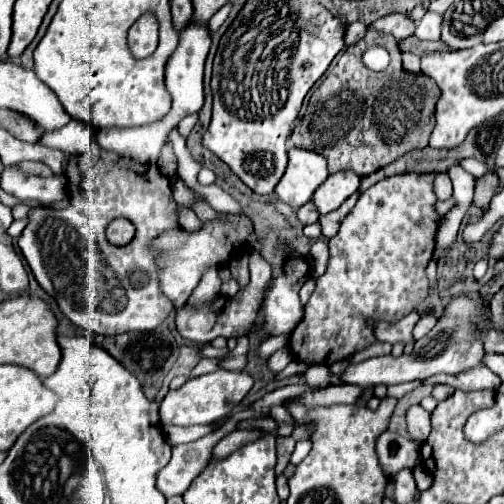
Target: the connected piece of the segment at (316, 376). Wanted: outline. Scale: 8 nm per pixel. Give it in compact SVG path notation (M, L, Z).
M311 366L305 374L307 374L307 384L320 389L327 387L327 384L329 384L329 376L331 376L331 372L329 372L327 366Z

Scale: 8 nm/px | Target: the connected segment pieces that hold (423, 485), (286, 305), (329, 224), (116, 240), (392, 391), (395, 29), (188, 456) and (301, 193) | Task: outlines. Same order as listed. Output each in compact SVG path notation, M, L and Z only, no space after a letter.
M421 463L415 465L412 469L418 490L427 490L433 482L431 472L429 472Z
M279 246L277 248L281 252L281 256L285 258L283 262L283 274L279 278L273 278L267 292L265 292L265 298L263 298L263 306L261 306L261 312L265 316L265 322L263 322L263 330L267 330L269 334L277 336L277 334L283 334L283 332L291 332L303 318L303 304L299 300L299 288L303 286L303 282L307 282L311 276L309 276L309 264L303 256L299 256L297 252L291 250L291 246Z
M355 192L355 194L353 194L345 204L341 204L337 210L333 210L333 212L329 212L327 216L321 216L321 218L319 218L321 230L323 230L323 236L325 236L325 238L333 238L333 236L337 234L341 220L343 220L343 218L349 214L349 210L355 206L357 198L359 198L359 192Z
M123 218L113 220L113 222L107 226L107 240L109 240L111 244L115 244L115 246L125 246L125 244L129 244L131 238L133 238L133 234L135 234L133 224L131 224L129 220L123 220Z
M415 380L413 382L391 385L391 388L387 388L387 396L399 400L399 398L403 398L407 392L412 391L421 384L421 380Z
M393 12L393 14L387 14L387 16L379 18L379 20L373 22L369 28L387 32L387 34L395 36L395 38L401 42L401 40L405 40L405 38L409 38L409 36L415 34L415 20L411 20L407 14Z
M243 410L229 418L223 427L221 426L215 432L211 432L195 442L173 446L169 464L157 474L159 492L167 498L181 496L189 488L191 480L195 480L195 476L199 476L199 472L205 468L205 464L211 456L211 448L215 446L217 440L234 431L241 420L264 417L266 415L256 413L253 410Z
M291 148L289 150L289 166L281 178L281 182L275 188L275 194L281 202L299 208L307 204L315 192L317 186L321 186L329 176L327 160L325 156L303 150L303 148Z

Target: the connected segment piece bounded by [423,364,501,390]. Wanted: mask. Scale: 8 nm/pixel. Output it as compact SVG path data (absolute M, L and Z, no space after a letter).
M483 364L463 370L459 374L437 374L433 378L423 380L423 384L449 384L459 390L481 390L481 388L497 388L501 380Z

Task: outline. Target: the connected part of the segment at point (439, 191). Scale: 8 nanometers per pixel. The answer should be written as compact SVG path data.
M438 173L434 180L434 192L439 201L445 201L452 196L452 183L448 174Z

